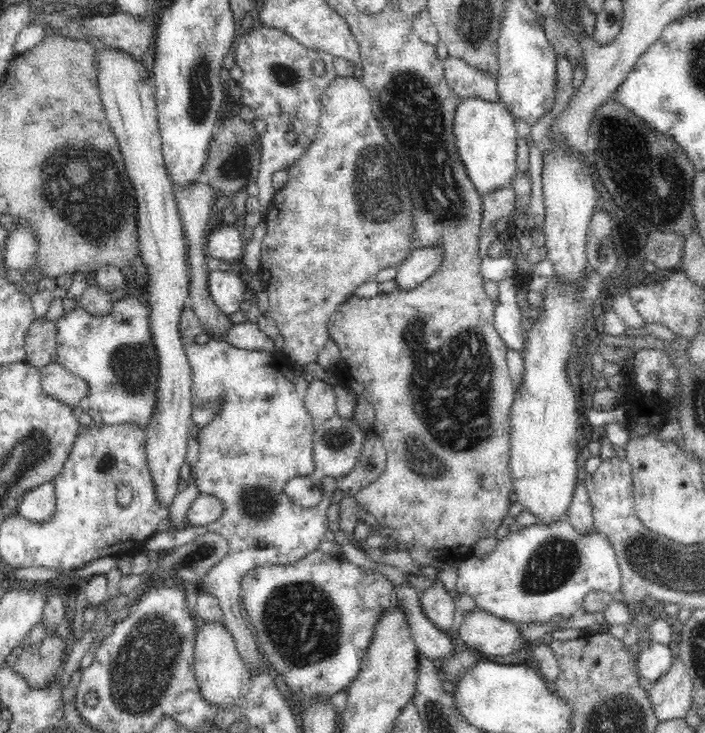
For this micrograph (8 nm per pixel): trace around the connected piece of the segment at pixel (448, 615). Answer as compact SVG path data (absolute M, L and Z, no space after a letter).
M438 577L429 588L420 595L422 611L426 617L440 629L447 633L454 622L454 600Z

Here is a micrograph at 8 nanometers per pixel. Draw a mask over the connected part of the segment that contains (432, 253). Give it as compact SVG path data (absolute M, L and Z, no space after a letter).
M440 247L422 248L412 251L409 258L398 266L396 285L400 291L417 288L422 281L432 276L443 261L443 252Z

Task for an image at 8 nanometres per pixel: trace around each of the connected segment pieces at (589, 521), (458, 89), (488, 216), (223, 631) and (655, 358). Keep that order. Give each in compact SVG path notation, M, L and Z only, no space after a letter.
M578 479L577 488L574 488L574 496L567 519L576 529L578 534L588 536L588 534L592 534L594 530L597 530L592 516L593 509L590 502L589 492L585 487L584 480Z
M450 56L443 60L443 69L447 83L460 99L480 98L499 102L494 76Z
M511 185L485 194L482 198L482 233L491 229L493 221L496 221L501 217L511 216L511 213L514 210L515 200L516 191L514 191L514 187Z
M218 620L200 624L198 632L195 632L194 648L194 668L202 697L209 704L215 704L219 710L241 704L244 697L240 693L240 687L245 674L238 649L235 647L234 637L229 629L226 629Z
M643 348L638 351L635 359L634 385L640 392L659 394L660 382L675 384L678 378L678 364L675 364L674 358L666 352Z

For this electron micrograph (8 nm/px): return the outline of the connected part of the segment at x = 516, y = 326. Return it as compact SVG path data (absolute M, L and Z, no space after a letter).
M504 279L499 282L499 300L494 312L494 326L502 340L511 350L522 353L528 342L528 330L520 326L522 320L522 309L516 300L519 287L513 279Z

